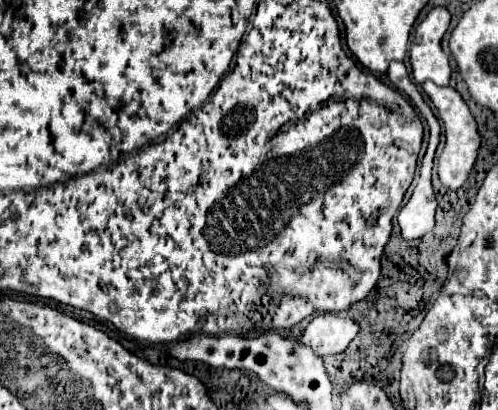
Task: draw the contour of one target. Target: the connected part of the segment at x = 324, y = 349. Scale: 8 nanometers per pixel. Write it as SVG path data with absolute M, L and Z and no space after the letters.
M320 313L306 327L302 343L312 347L316 355L326 357L342 353L356 335L358 335L358 325L352 319L338 317L334 313Z

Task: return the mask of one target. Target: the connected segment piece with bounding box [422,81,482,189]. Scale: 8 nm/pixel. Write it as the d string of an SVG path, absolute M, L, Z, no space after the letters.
M426 81L422 87L424 87L426 95L430 97L430 101L434 103L440 119L444 121L444 131L446 131L446 145L444 145L444 151L442 151L442 155L438 159L440 181L448 189L460 189L470 177L470 171L472 171L472 167L476 163L480 141L482 141L480 133L478 133L478 127L476 127L476 121L474 121L474 117L472 117L472 113L468 109L468 105L460 97L460 93L454 91L452 87L438 87L432 81Z

